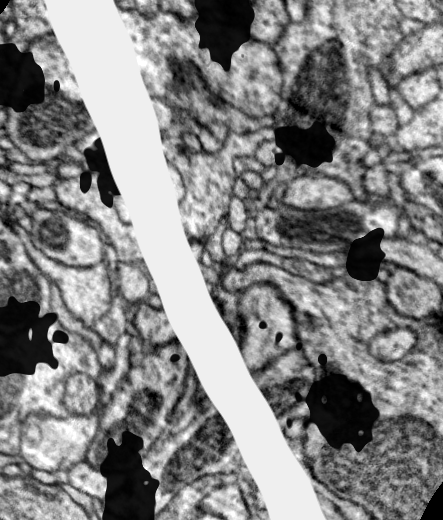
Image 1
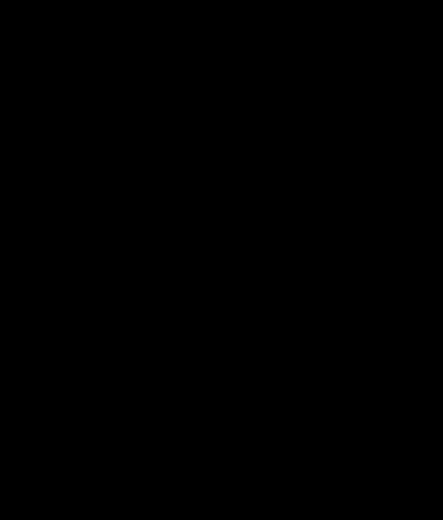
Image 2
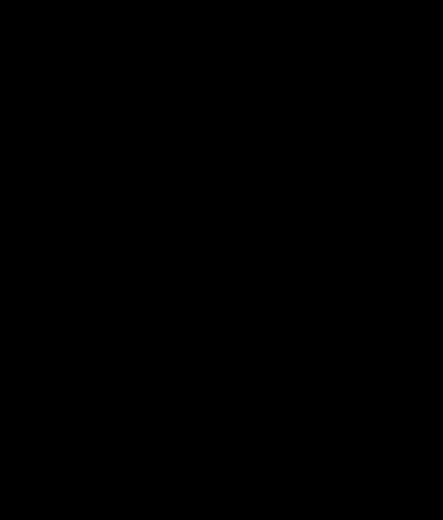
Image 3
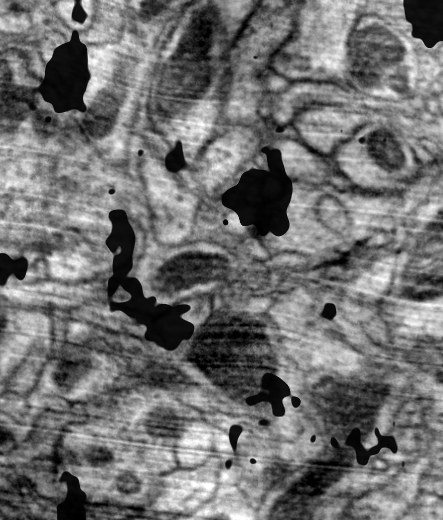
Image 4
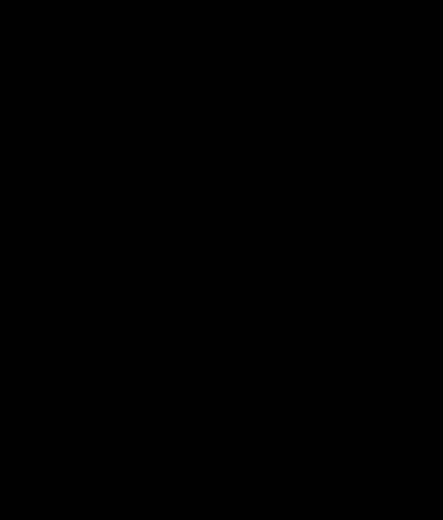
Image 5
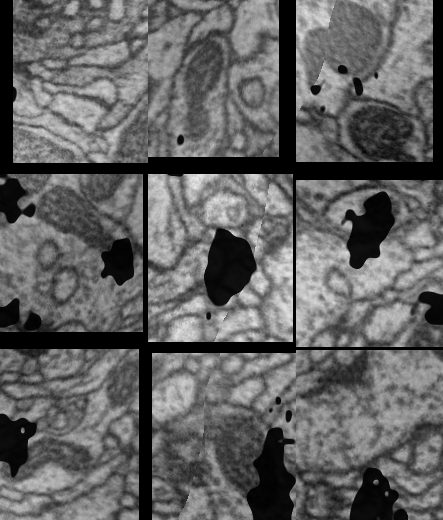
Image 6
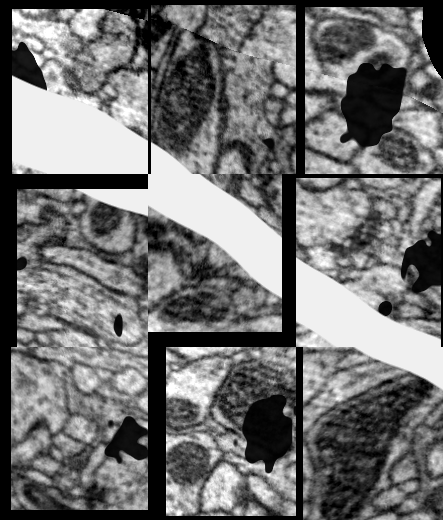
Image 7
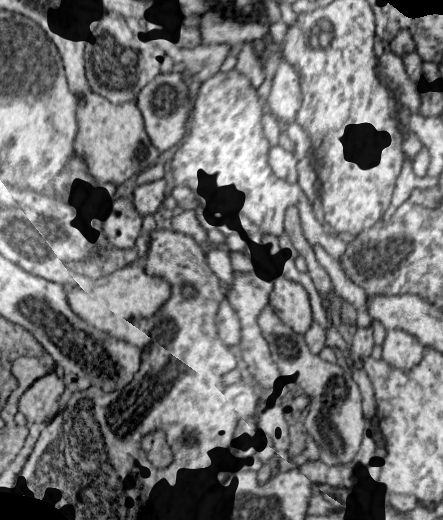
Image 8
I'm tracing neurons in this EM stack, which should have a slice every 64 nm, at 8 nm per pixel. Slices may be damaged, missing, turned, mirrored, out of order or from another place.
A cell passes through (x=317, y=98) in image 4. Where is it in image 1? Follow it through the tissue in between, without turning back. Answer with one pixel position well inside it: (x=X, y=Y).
(x=110, y=326)

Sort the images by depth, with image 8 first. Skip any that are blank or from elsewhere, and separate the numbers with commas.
8, 6, 1, 4, 7

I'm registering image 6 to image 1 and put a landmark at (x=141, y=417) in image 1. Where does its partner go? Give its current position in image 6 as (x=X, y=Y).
(x=190, y=118)

